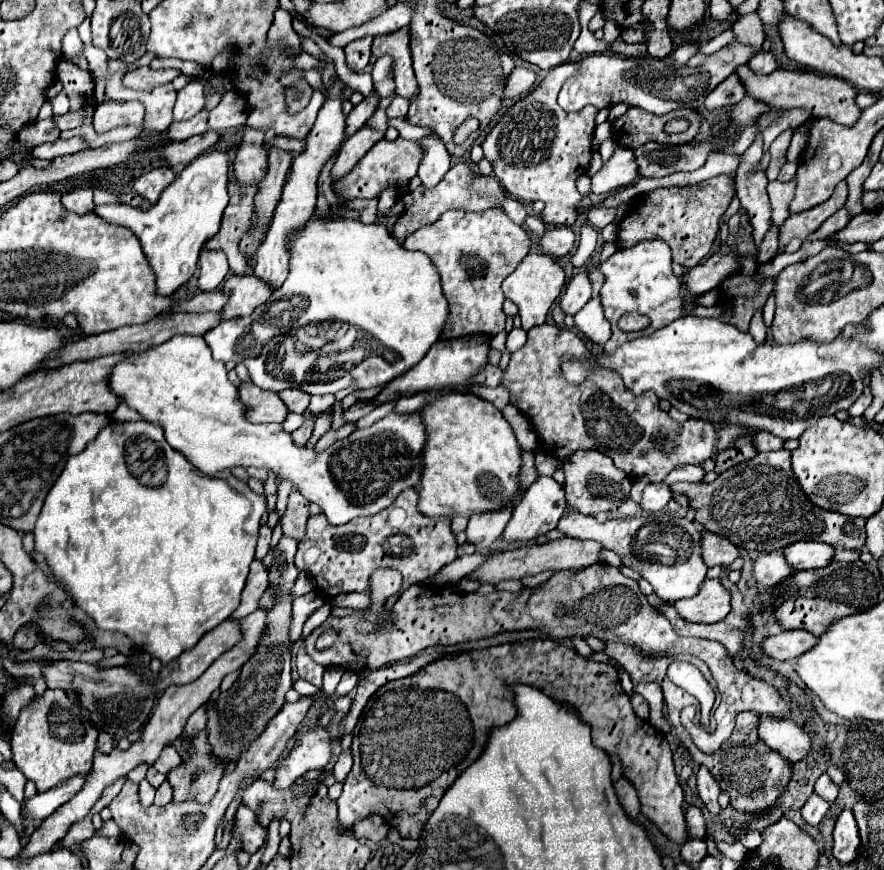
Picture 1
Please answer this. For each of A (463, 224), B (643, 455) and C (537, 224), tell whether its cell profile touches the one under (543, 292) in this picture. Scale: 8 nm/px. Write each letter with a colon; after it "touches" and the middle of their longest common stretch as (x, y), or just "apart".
A: touches (510, 273)
B: touches (536, 326)
C: apart

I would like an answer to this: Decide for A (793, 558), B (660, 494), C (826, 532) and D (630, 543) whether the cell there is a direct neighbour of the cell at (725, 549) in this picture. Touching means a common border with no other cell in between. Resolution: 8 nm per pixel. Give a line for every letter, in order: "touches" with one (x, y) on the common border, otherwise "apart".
A: apart
B: apart
C: touches (722, 537)
D: touches (701, 549)

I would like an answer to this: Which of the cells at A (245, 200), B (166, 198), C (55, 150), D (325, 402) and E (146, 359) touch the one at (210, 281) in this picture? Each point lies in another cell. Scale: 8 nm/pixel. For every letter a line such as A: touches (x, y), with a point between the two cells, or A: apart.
A: touches (224, 253)
B: touches (198, 257)
C: apart
D: apart
E: apart

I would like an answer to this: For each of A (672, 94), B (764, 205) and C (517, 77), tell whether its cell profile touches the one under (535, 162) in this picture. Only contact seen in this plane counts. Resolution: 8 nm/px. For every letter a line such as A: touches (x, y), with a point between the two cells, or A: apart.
A: touches (581, 107)
B: apart
C: touches (527, 92)

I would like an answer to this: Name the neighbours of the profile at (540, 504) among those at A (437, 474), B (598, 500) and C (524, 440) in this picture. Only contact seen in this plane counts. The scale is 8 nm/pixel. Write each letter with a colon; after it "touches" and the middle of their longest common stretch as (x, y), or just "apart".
A: touches (520, 500)
B: touches (564, 495)
C: apart

